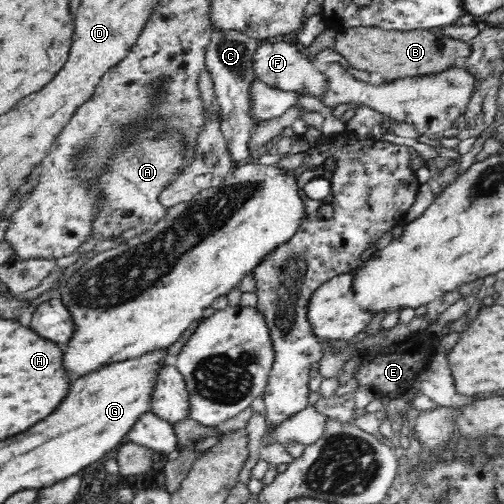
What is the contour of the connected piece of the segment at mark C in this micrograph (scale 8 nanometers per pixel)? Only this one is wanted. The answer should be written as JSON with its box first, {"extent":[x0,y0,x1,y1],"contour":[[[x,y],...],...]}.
{"extent":[205,27,260,165],"contour":[[[214,27],[211,29],[211,39],[206,49],[205,66],[214,81],[218,112],[223,118],[220,126],[234,165],[250,157],[248,142],[250,142],[251,130],[255,128],[250,119],[249,88],[256,79],[253,71],[253,54],[258,45],[260,45],[258,39],[250,37],[240,29]]]}

